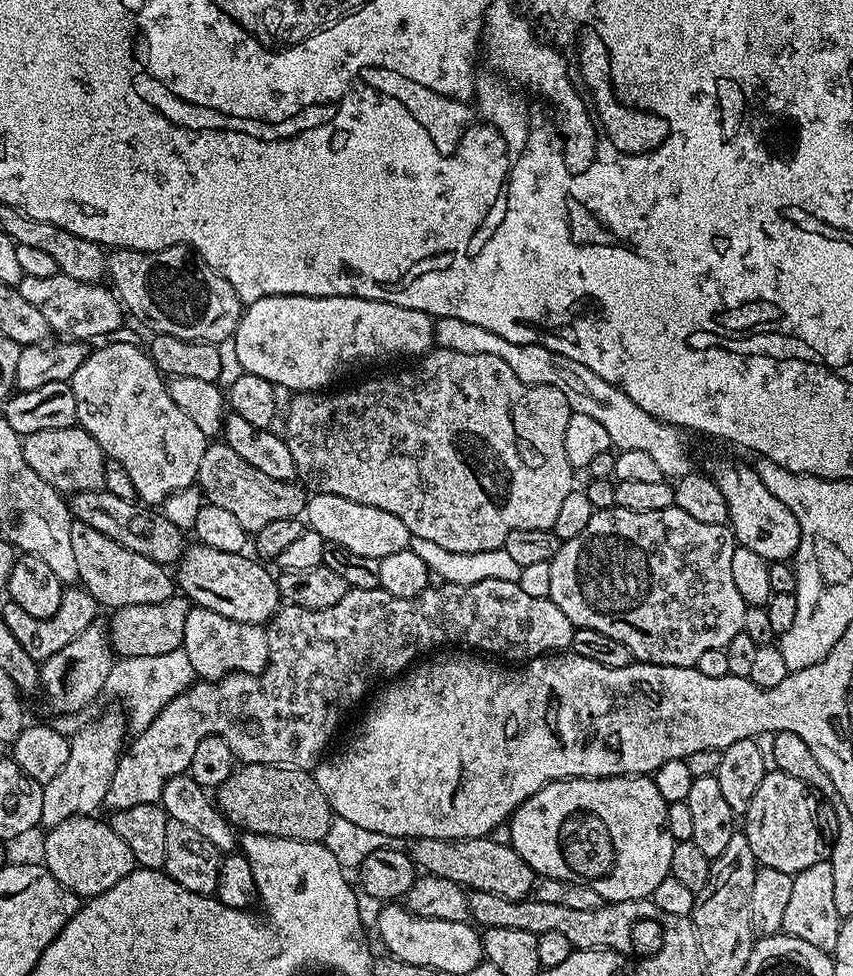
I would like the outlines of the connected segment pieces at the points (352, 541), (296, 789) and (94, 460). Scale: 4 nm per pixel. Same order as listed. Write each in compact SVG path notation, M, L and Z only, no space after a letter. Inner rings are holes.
M313 493L305 503L304 518L309 529L323 536L326 542L337 542L366 557L380 559L409 547L411 543L409 531L394 514L338 495Z
M245 764L237 767L215 793L224 816L237 829L306 842L323 842L334 817L326 794L318 790L311 771L279 764Z
M73 426L58 430L34 430L23 437L24 457L30 462L30 470L50 482L61 494L78 492L98 492L104 487L106 474L106 457L102 446L86 431L85 428Z

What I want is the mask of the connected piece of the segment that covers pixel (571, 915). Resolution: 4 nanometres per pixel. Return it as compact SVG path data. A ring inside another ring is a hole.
M468 892L468 915L481 929L506 926L510 930L530 930L530 934L534 934L535 936L550 934L550 930L558 930L558 934L566 934L566 939L570 941L573 949L607 948L609 952L618 952L625 958L630 955L630 944L634 944L634 940L630 940L630 934L634 930L634 922L638 920L638 914L642 914L642 912L638 912L638 908L640 910L644 910L644 908L650 910L648 912L648 916L650 916L652 914L650 898L643 900L613 900L611 902L601 903L600 907L594 910L569 910L566 906L557 906L555 902L542 902L535 898L507 900L498 894Z

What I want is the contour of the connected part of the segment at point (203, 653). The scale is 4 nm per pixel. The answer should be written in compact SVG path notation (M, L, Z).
M195 606L189 607L182 649L200 680L218 681L229 672L259 674L268 664L268 634L261 625L234 622Z

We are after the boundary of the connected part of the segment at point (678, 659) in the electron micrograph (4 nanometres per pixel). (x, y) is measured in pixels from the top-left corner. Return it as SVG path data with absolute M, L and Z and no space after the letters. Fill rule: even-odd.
M675 506L666 510L649 510L647 514L638 514L638 510L622 510L621 508L601 508L593 511L590 523L581 530L575 538L563 541L558 554L550 564L550 594L548 599L555 602L558 610L570 618L573 629L589 628L598 630L598 634L607 634L610 638L622 642L626 650L630 650L633 661L641 664L661 664L662 666L678 666L691 668L698 662L700 655L706 650L718 650L726 647L730 638L744 630L742 617L746 614L749 605L745 604L742 594L734 586L734 573L730 567L734 559L734 550L737 548L736 536L728 524L711 524L697 522L686 514L686 510Z

